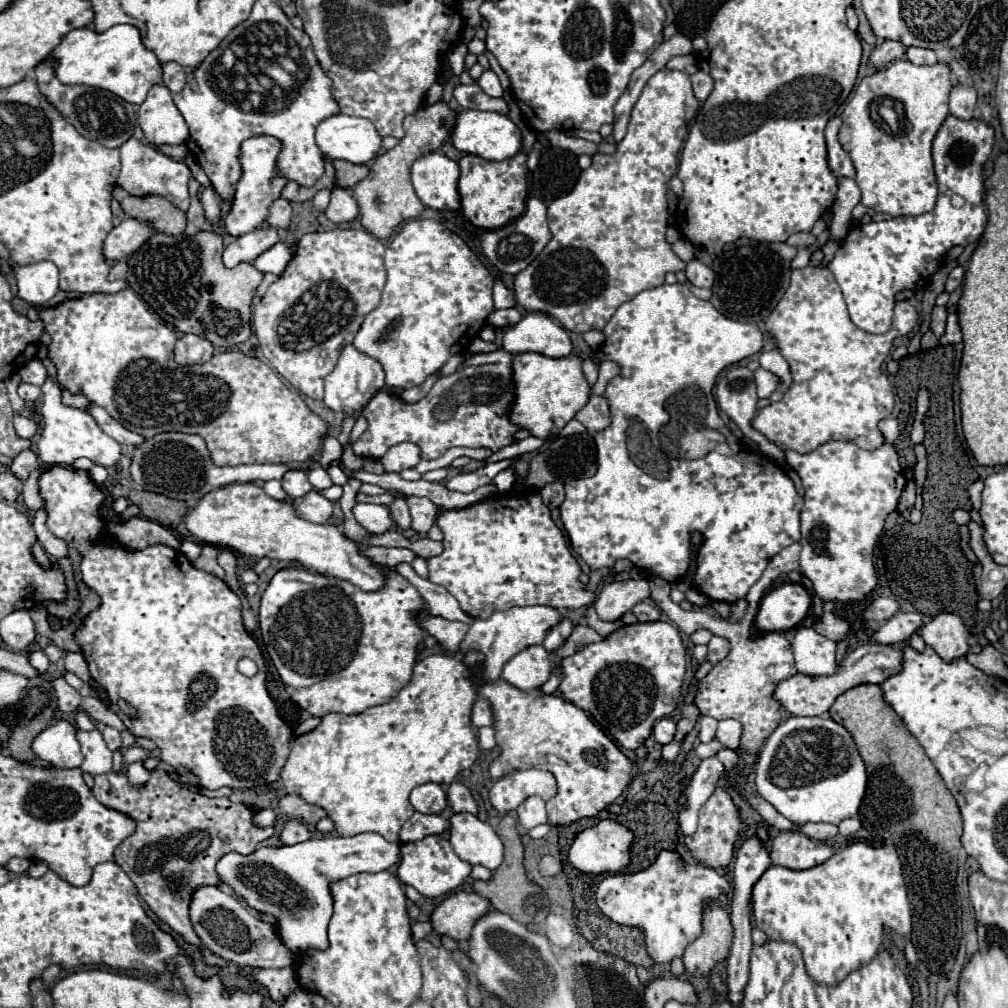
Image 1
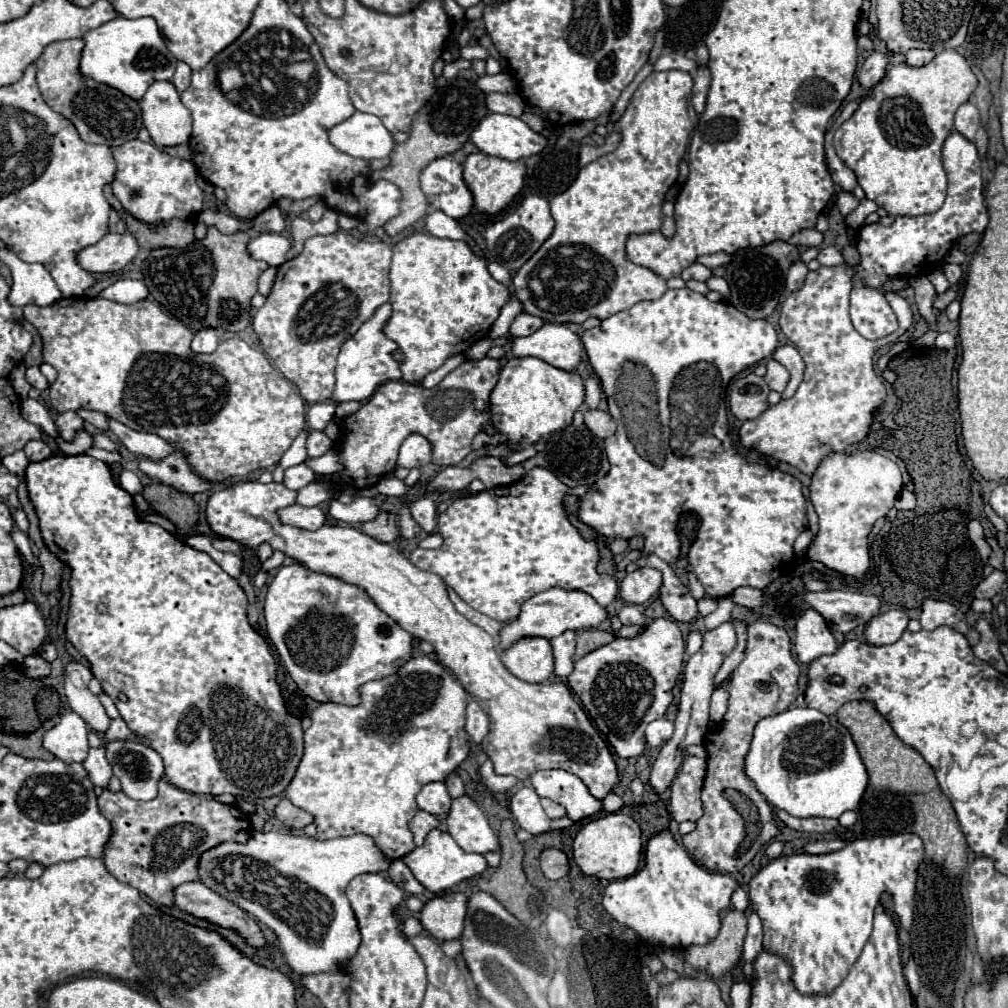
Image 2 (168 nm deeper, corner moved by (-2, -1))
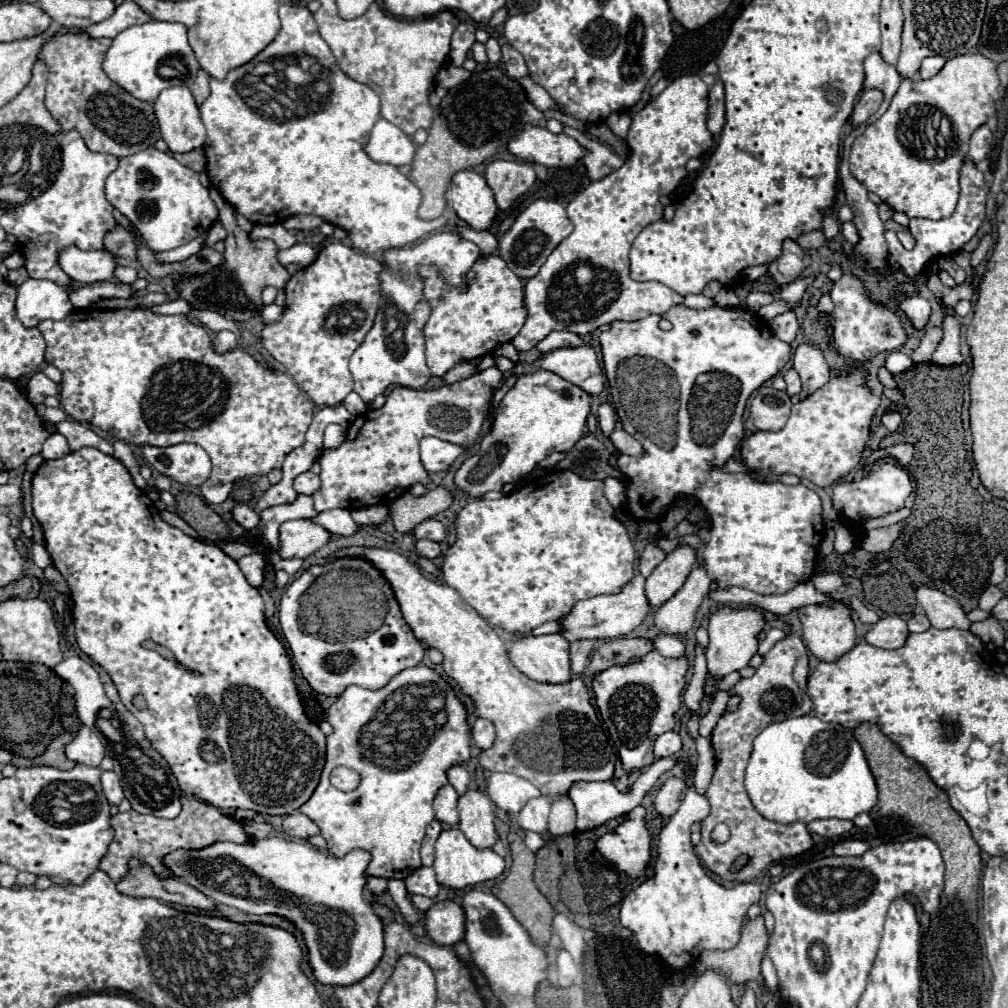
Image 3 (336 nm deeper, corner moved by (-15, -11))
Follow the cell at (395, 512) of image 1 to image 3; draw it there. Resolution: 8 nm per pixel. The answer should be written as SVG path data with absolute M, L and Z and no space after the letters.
M418 540L416 550L418 550L420 556L424 556L428 560L434 560L434 558L438 558L442 554L442 546L438 542L434 542L434 540Z

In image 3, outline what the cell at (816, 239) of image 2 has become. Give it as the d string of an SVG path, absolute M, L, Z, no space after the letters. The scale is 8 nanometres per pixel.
M814 230L814 232L806 232L806 234L802 234L796 242L804 248L804 250L808 250L808 248L820 248L822 244L824 244L824 232L822 230Z

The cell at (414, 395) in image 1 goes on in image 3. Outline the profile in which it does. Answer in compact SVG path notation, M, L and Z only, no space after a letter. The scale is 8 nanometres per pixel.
M460 362L460 364L456 364L454 368L450 368L450 370L446 372L444 380L446 380L446 384L454 384L454 382L458 382L458 380L464 380L464 378L472 376L474 372L476 372L476 366L474 366L474 364L470 364L470 362Z

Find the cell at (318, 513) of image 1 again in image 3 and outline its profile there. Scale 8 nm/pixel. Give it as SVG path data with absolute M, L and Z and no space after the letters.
M290 520L280 526L280 558L308 558L330 540L330 532L310 520Z

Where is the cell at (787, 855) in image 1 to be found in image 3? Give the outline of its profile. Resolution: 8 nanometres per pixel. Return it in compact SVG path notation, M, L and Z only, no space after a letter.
M846 838L834 846L834 854L838 854L838 856L862 856L868 848L870 848L870 844L866 840Z

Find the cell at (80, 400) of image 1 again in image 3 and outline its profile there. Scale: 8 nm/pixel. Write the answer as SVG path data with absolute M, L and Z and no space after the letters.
M114 442L114 456L128 468L128 472L130 472L130 476L132 476L132 480L134 480L134 484L138 486L138 488L146 488L148 486L148 482L140 476L140 466L138 466L138 460L134 458L134 454L132 454L132 450L130 450L130 446L126 444L126 442Z

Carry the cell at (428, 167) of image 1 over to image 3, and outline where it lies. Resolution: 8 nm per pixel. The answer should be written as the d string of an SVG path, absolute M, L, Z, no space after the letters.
M460 170L454 174L448 188L448 206L474 230L488 230L498 208L494 192L488 186L484 174L474 170Z

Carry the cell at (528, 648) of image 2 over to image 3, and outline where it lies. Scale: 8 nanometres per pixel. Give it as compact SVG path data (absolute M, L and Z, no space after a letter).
M562 634L524 636L510 644L512 664L536 682L560 684L572 678L568 640Z

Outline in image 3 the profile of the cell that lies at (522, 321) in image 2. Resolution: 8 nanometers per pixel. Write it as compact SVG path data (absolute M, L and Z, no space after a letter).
M552 332L542 342L538 342L536 348L542 354L546 354L546 352L552 352L556 348L574 348L574 346L582 346L582 344L584 344L584 340L578 334L572 334L572 332Z

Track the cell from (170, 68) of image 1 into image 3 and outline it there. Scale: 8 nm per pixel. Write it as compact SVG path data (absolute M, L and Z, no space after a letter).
M200 70L200 72L198 72L198 76L196 76L196 80L194 80L192 94L194 94L194 98L196 98L196 104L198 104L198 106L200 106L200 104L208 98L208 94L210 94L208 78L210 78L210 76L208 76L204 70Z

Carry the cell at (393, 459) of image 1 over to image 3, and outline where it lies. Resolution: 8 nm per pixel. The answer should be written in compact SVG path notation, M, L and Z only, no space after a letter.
M422 438L420 442L420 458L428 472L446 470L462 454L462 450L464 448L460 448L458 444L444 442L440 438Z

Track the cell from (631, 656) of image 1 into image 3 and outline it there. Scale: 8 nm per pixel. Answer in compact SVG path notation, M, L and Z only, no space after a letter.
M654 650L636 664L612 666L594 678L596 704L626 772L646 768L654 760L654 754L650 754L654 740L674 728L674 714L682 704L682 688L686 686L686 670L686 656L664 658Z

